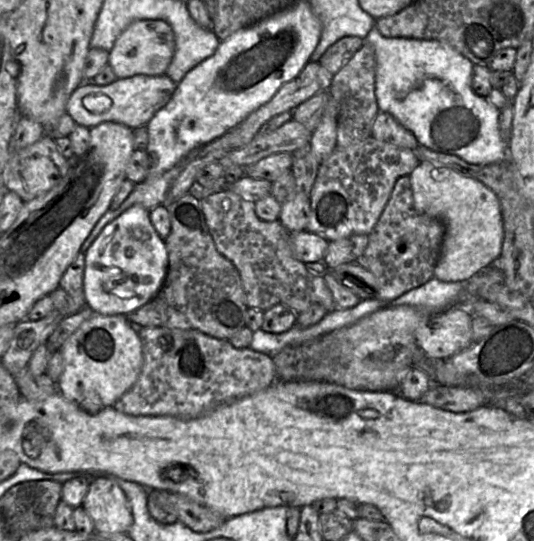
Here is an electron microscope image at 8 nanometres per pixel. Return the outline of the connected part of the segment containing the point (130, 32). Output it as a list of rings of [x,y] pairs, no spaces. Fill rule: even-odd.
[[[138,20],[131,23],[120,34],[110,51],[108,65],[112,68],[117,79],[129,78],[134,75],[163,75],[173,58],[174,47],[174,33],[166,21]]]

